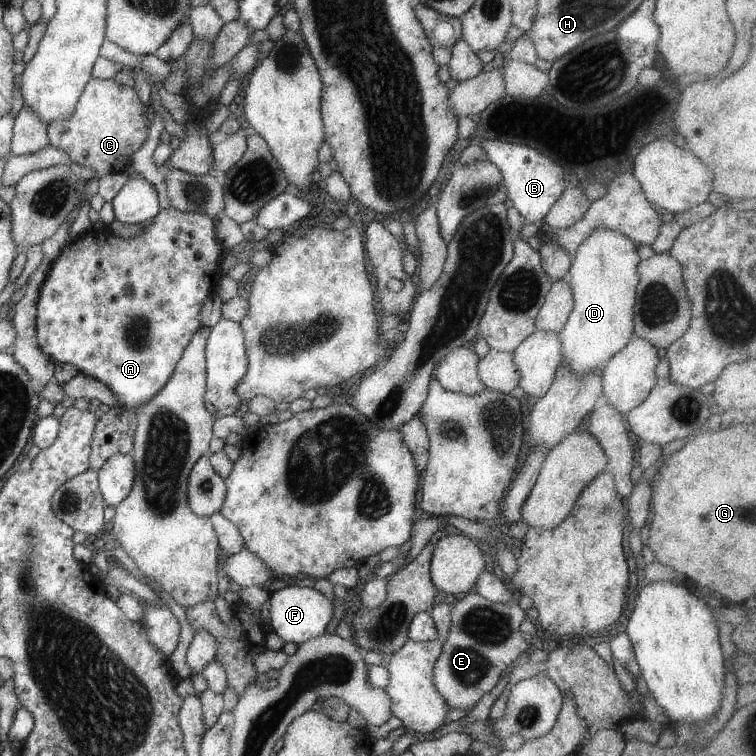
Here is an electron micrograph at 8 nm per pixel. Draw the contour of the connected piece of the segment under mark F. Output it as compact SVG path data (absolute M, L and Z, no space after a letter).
M285 586L273 591L268 597L270 627L284 643L300 645L306 640L322 635L333 614L331 601L313 587Z

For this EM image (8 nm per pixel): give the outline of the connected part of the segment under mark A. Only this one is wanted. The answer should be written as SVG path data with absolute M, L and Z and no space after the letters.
M173 207L160 209L150 220L150 223L141 231L141 234L122 239L107 230L95 231L90 229L82 237L72 240L61 249L55 262L50 266L44 281L39 289L39 296L35 303L35 340L38 347L51 360L58 364L71 364L78 372L101 381L111 392L115 393L119 407L135 410L136 406L149 400L167 382L175 364L192 334L202 325L199 318L199 309L203 299L211 292L217 291L218 282L223 276L220 263L224 251L216 239L214 224L216 219L197 213L176 211Z

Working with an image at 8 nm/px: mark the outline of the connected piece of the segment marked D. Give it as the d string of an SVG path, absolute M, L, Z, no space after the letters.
M597 227L583 239L572 256L566 278L571 287L574 303L564 327L558 332L558 337L561 341L561 363L567 363L576 375L592 371L604 364L633 336L635 287L639 280L636 266L641 260L636 249L637 245L623 233Z

